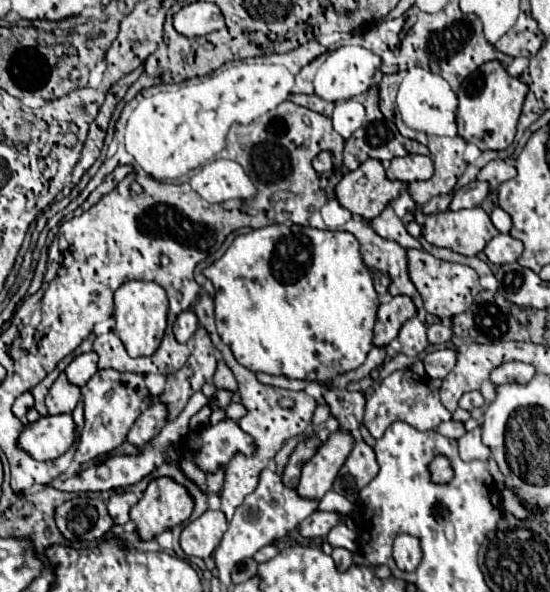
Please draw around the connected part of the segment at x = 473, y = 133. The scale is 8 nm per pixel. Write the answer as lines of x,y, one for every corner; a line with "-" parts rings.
497,60
479,66
471,76
467,76
467,80
463,80
457,92
459,136
465,142
475,144
479,150
505,150
515,138
515,128
525,94
527,94
527,86
519,78
509,76
507,70

